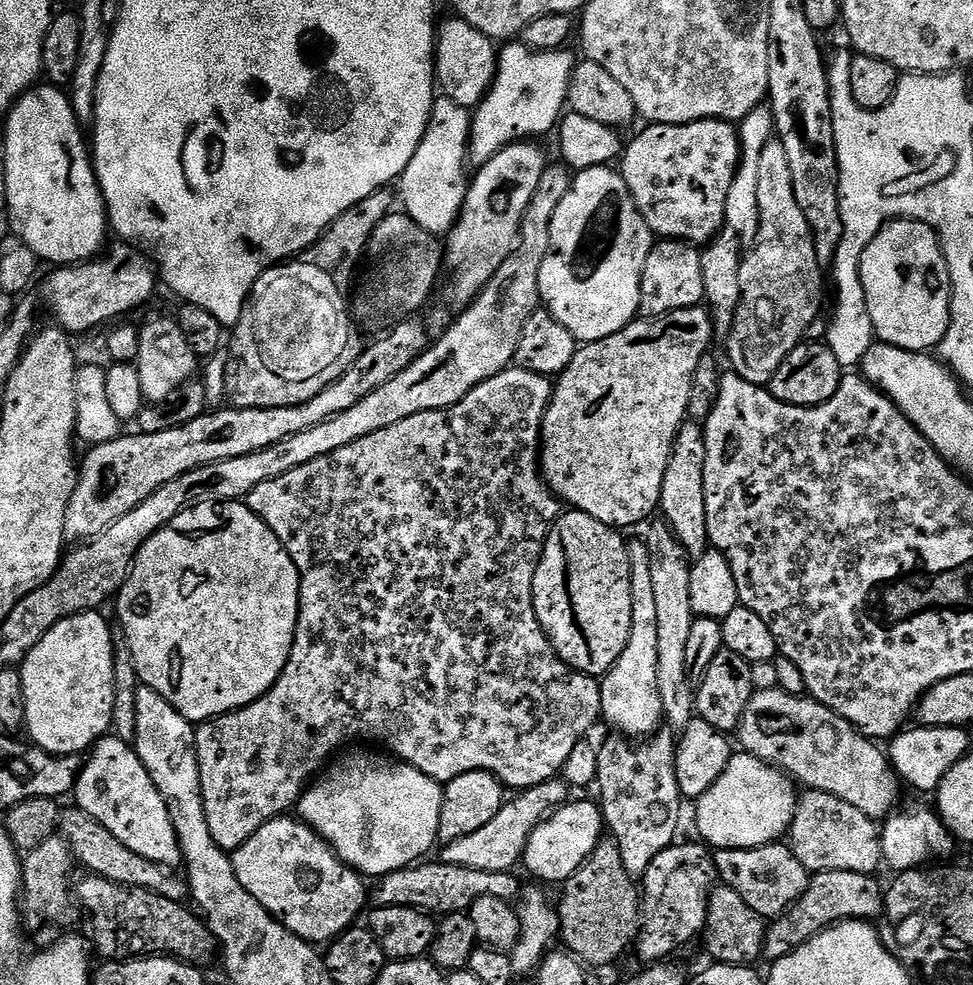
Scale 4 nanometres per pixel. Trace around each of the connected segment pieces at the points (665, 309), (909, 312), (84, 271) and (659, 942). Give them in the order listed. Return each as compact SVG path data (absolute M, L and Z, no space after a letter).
M657 239L642 270L639 315L644 318L665 316L674 310L695 308L703 299L700 252L683 240Z
M907 218L888 221L880 229L880 233L872 239L870 246L866 246L860 263L860 274L870 322L873 323L877 341L893 344L911 352L923 353L940 345L950 326L952 279L944 252L940 249L940 239L929 224Z
M127 242L117 245L117 248L109 247L91 262L53 267L52 273L45 278L40 296L45 306L52 311L56 319L53 321L65 332L92 332L111 320L119 321L119 316L130 317L128 315L131 312L151 302L156 284L158 288L158 276L149 257Z
M672 844L662 854L650 862L642 877L642 899L640 901L640 926L634 941L634 952L641 956L645 965L651 966L667 961L671 952L679 950L683 944L688 944L692 939L701 935L702 929L708 920L708 899L712 896L713 888L718 884L716 861L713 859L714 852L708 844Z

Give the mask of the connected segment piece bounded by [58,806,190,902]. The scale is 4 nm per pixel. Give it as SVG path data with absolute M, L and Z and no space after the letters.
M69 806L61 811L58 832L72 847L73 856L83 867L84 864L88 867L87 871L91 875L101 876L115 884L150 890L154 894L162 894L162 898L181 902L189 899L188 881L175 867L150 862L150 858L142 858L142 854L134 854L134 850L122 846L122 842L118 842L118 838L114 838L114 834L110 834L106 826L87 816L81 808Z

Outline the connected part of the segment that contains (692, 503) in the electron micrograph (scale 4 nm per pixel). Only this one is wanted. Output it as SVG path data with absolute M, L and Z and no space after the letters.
M686 422L678 430L674 438L674 446L670 450L666 478L662 478L662 498L659 511L662 513L664 523L671 528L681 548L692 558L704 555L710 548L706 530L705 466L706 438L703 427L696 422Z

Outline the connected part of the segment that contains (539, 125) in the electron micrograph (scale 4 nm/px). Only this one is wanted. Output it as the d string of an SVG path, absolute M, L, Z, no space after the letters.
M508 42L499 49L498 59L496 62L496 76L492 79L492 85L484 100L471 113L471 136L468 139L468 151L470 153L470 160L473 165L479 166L486 163L490 158L494 158L494 154L498 154L498 150L502 150L507 144L515 144L517 142L528 142L533 138L540 138L536 136L544 136L548 131L555 129L560 123L562 113L565 111L568 102L568 88L572 85L572 72L576 69L578 63L577 57L572 57L568 50L561 50L559 52L535 52L532 48L527 48L522 42Z

